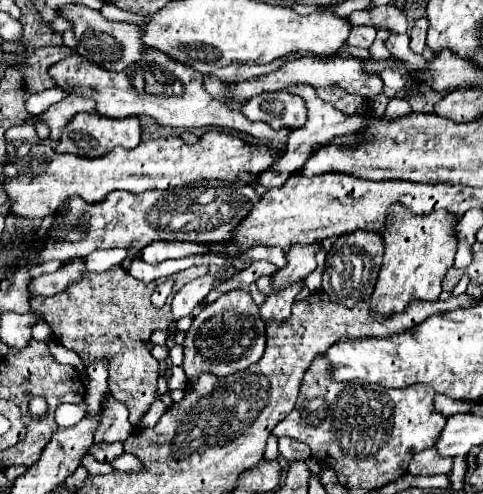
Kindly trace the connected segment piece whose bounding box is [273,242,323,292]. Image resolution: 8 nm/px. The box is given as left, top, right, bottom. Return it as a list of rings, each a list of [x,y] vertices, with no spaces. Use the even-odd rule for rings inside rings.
[[[321,242],[315,244],[307,244],[307,246],[291,246],[291,250],[287,252],[287,266],[279,268],[273,274],[273,292],[279,292],[287,286],[291,286],[293,282],[303,280],[307,274],[311,274],[317,264],[315,264],[315,252],[321,248]]]

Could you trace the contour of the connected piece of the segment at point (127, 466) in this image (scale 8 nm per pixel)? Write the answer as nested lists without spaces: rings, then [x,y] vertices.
[[[121,454],[117,460],[113,460],[111,462],[111,466],[115,468],[115,470],[123,470],[123,472],[131,472],[131,470],[141,470],[143,468],[143,464],[135,458],[135,456],[131,456],[131,454]]]

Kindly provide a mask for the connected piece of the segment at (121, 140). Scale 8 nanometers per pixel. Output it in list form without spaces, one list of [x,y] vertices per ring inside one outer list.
[[[77,114],[69,126],[63,130],[61,142],[55,148],[61,154],[79,154],[87,158],[99,158],[111,152],[115,146],[135,148],[141,142],[141,122],[139,118],[105,118],[101,114]]]

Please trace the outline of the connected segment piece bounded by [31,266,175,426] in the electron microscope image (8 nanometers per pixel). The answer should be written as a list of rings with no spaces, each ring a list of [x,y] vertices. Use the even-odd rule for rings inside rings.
[[[121,266],[99,274],[85,272],[69,290],[57,296],[37,296],[31,300],[31,306],[51,326],[55,338],[81,356],[85,366],[97,360],[109,360],[111,396],[127,406],[129,422],[139,426],[139,420],[155,400],[159,376],[159,362],[151,356],[147,342],[155,330],[167,330],[173,322],[171,302],[175,294],[168,297],[163,308],[155,308],[149,298],[157,282],[145,284],[127,274]]]

